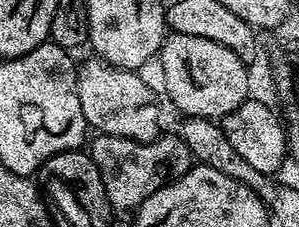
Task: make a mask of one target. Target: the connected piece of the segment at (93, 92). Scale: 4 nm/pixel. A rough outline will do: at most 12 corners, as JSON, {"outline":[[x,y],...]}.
{"outline":[[77,67],[87,127],[159,137],[159,99],[138,72]]}

